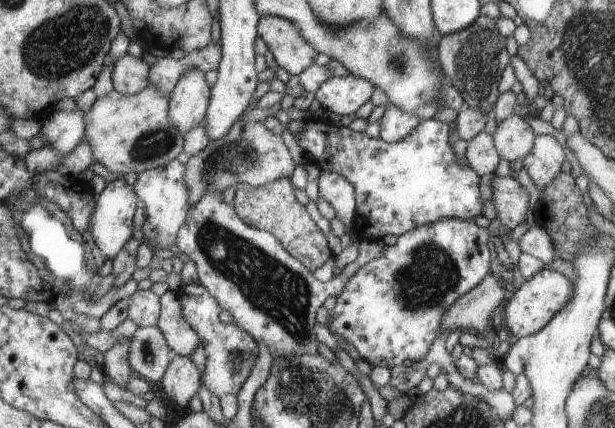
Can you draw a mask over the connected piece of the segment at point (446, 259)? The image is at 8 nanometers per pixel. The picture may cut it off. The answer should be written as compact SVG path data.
M441 217L431 225L421 225L399 236L395 245L386 245L373 261L365 263L345 283L345 289L337 296L335 307L329 310L329 330L337 337L349 341L362 359L372 367L392 369L407 360L417 363L425 359L437 331L440 331L443 313L471 289L486 280L491 267L489 231L479 227L474 220L463 221Z

